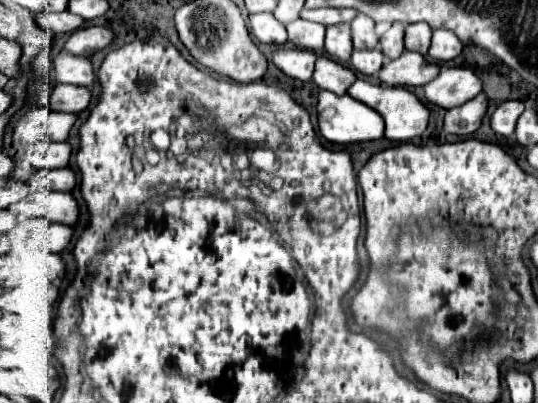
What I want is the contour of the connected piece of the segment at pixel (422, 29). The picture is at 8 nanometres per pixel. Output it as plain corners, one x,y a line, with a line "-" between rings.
416,22
406,28
406,50
414,50
418,54
426,54
430,48
430,38
432,38
432,28
426,22

